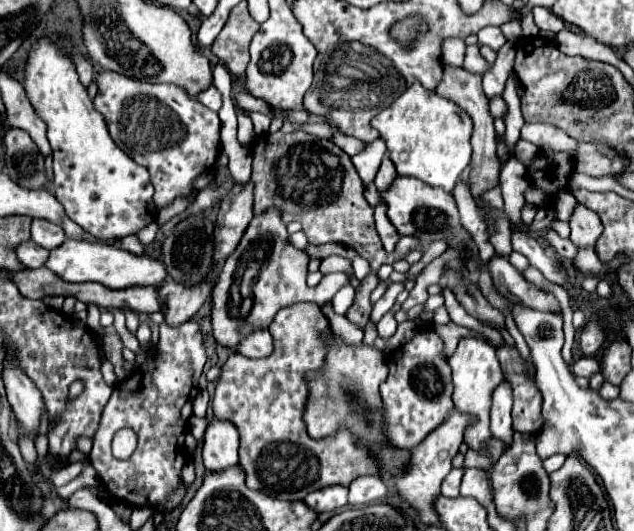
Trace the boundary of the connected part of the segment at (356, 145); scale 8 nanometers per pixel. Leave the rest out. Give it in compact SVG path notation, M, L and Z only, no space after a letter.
M331 126L331 130L333 130L333 136L335 136L335 140L333 140L333 142L335 142L341 150L345 150L349 156L355 156L355 154L359 154L361 150L365 150L365 148L367 148L367 144L365 144L363 140L349 138L349 136L341 134L335 126Z

